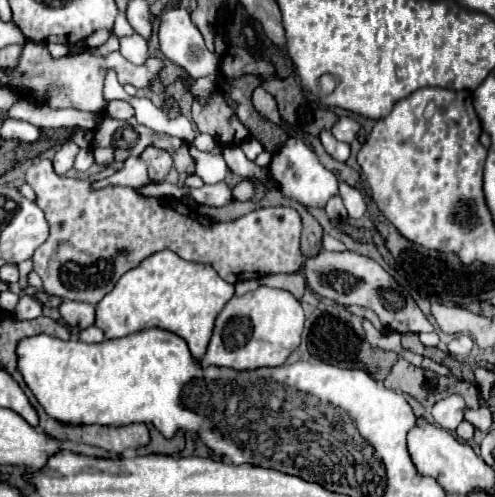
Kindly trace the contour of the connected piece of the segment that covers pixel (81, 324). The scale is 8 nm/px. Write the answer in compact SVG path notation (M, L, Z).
M62 300L60 304L60 314L62 320L78 330L84 330L94 324L94 306L86 302L72 302L72 300Z

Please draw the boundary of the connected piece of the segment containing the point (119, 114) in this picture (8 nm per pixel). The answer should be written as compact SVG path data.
M112 100L104 114L108 118L114 118L114 120L128 120L128 118L134 116L134 108L124 100Z

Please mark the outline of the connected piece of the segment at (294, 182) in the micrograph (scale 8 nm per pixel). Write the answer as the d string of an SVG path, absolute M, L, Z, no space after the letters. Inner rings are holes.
M288 138L286 144L280 148L280 152L276 152L272 156L270 162L270 174L272 178L278 182L280 192L288 198L298 200L304 206L316 206L316 208L324 208L326 202L338 194L338 180L336 176L326 170L322 166L322 162L318 160L318 156L314 154L314 150L310 146L306 146L302 140L298 138Z

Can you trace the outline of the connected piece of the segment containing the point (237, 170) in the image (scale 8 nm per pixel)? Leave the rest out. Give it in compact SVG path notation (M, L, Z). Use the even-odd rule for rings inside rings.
M226 146L224 148L224 160L230 168L230 172L246 178L246 176L260 176L260 166L256 166L254 162L250 162L244 152L240 150L240 146Z

